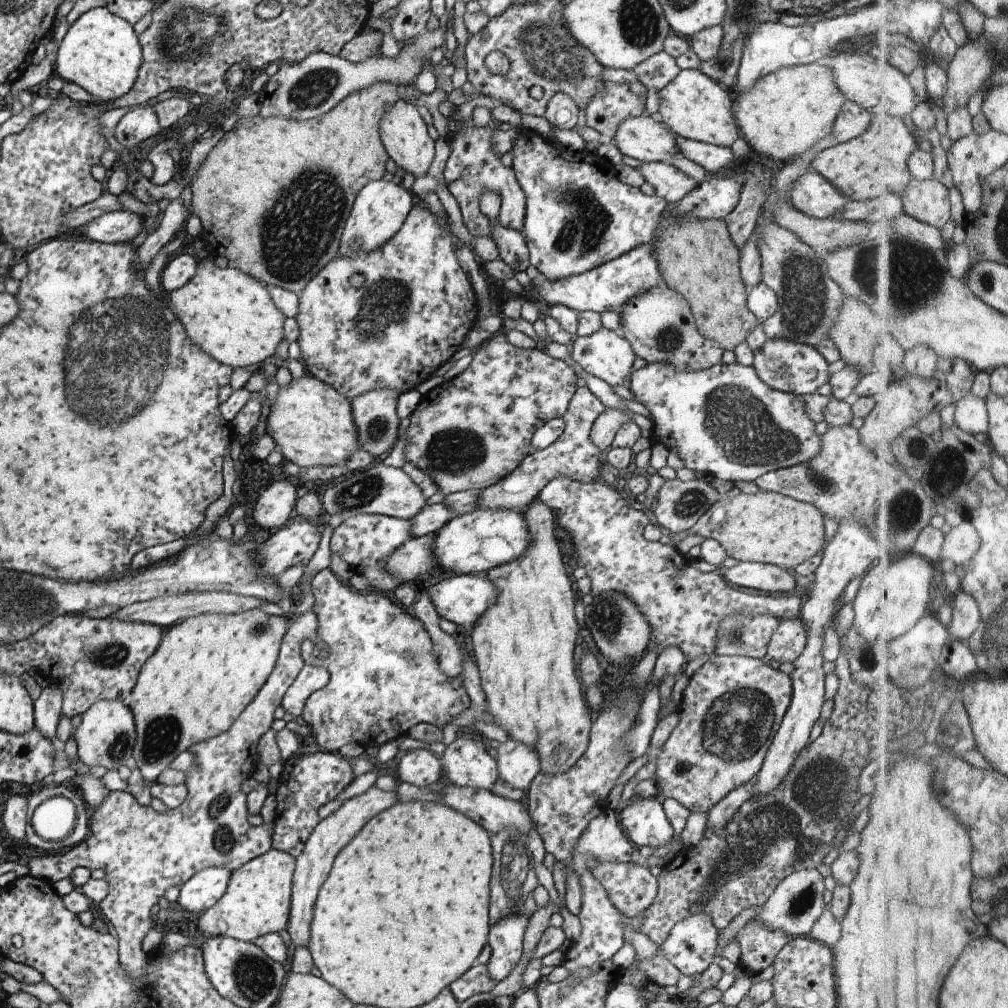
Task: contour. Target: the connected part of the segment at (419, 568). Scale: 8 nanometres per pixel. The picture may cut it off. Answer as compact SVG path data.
M432 534L408 540L382 562L382 570L404 580L404 583L413 583L417 576L426 574L431 568L438 566L432 542L434 542Z

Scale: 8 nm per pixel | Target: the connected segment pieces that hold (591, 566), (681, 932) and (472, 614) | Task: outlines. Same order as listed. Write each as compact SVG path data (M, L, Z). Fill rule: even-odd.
M568 476L554 478L539 494L538 500L544 502L548 508L556 512L558 524L564 528L572 538L578 565L586 569L586 575L592 581L591 595L600 596L604 592L620 592L628 596L646 622L652 628L652 638L648 642L648 649L658 648L661 653L664 648L676 646L684 653L685 664L688 664L698 656L714 654L716 648L716 630L722 622L722 618L734 614L770 614L780 618L780 621L798 618L802 608L802 590L787 593L786 596L758 596L748 594L744 590L736 590L729 585L721 574L721 568L714 572L700 572L685 556L680 555L674 547L662 545L660 542L649 542L644 538L645 527L649 524L649 517L642 508L636 509L628 502L626 493L619 491L615 485L606 484L602 480L584 484L578 480L572 480Z
M708 912L694 913L678 922L672 930L666 941L660 946L666 956L666 960L674 966L682 976L696 976L703 974L710 964L716 960L714 950L718 941L718 931L712 924L712 918Z
M486 573L452 576L427 590L432 598L432 604L436 606L438 615L454 623L460 631L472 628L476 620L480 620L480 616L484 616L484 612L492 604L496 604L496 596L498 596L496 584L488 580Z

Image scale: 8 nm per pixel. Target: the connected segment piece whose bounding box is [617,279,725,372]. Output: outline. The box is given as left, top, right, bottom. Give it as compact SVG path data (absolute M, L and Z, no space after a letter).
M663 279L658 286L622 304L617 312L620 314L622 337L628 340L636 357L644 359L648 364L664 362L676 370L688 372L708 369L722 361L724 348L698 332L688 302L678 292L670 290Z

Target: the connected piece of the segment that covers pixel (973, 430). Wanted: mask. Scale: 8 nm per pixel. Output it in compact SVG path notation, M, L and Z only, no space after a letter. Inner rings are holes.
M973 394L966 396L957 405L955 424L964 432L970 432L974 436L988 433L990 430L990 406L988 400Z

